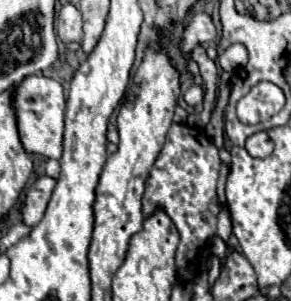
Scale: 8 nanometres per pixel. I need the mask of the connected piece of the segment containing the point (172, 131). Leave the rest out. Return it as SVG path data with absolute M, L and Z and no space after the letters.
M174 123L166 133L150 177L146 179L146 191L142 197L144 215L148 217L156 207L164 207L180 231L182 239L176 251L176 265L182 279L192 279L196 275L196 255L200 255L200 249L212 235L216 235L216 215L220 211L216 183L220 165L222 161L218 157L218 149L210 143L202 129Z

